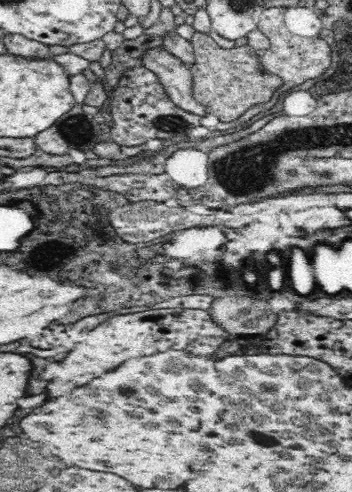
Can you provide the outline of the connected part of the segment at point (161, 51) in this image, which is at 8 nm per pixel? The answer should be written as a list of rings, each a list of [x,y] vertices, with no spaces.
[[[164,46],[149,48],[141,59],[143,65],[158,77],[162,88],[177,107],[201,117],[207,114],[204,105],[193,97],[193,76],[184,61],[172,55]]]

